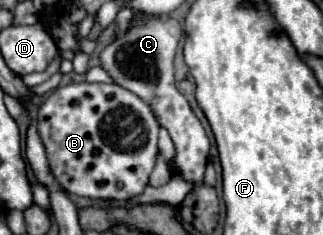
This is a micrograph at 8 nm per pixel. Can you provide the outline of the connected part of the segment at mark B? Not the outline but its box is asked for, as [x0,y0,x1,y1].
[38,83,160,201]

